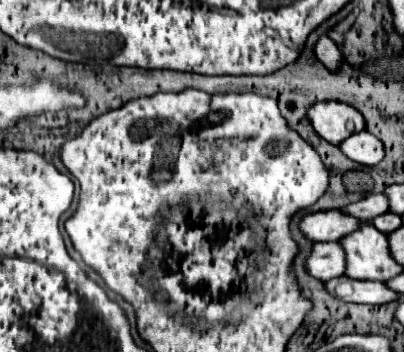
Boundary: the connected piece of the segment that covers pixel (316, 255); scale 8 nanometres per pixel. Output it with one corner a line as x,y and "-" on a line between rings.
316,242
304,264
310,276
326,282
344,274
344,252
338,242

